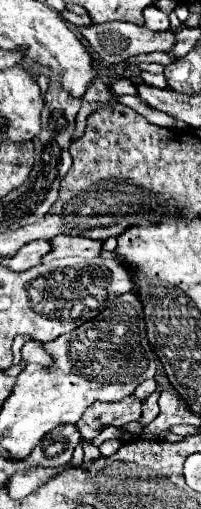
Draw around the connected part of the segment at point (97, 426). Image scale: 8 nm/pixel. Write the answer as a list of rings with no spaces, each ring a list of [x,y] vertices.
[[[129,396],[121,402],[95,402],[77,422],[77,428],[85,440],[93,440],[107,426],[125,426],[141,418],[141,400]]]

